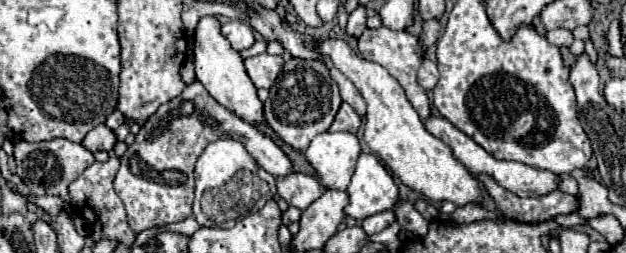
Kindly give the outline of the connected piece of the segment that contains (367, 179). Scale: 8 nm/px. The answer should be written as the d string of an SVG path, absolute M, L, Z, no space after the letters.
M360 154L348 194L350 204L344 212L358 222L378 212L392 210L398 202L398 186L374 154Z

